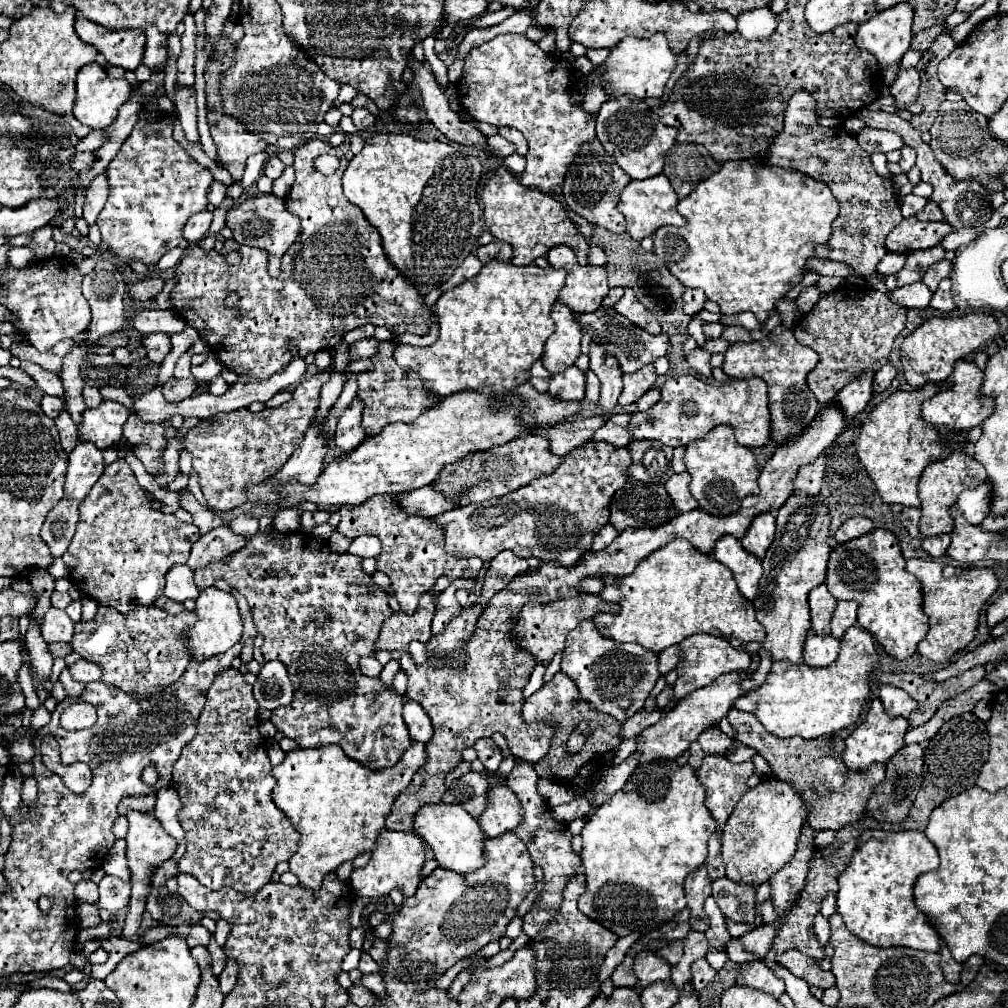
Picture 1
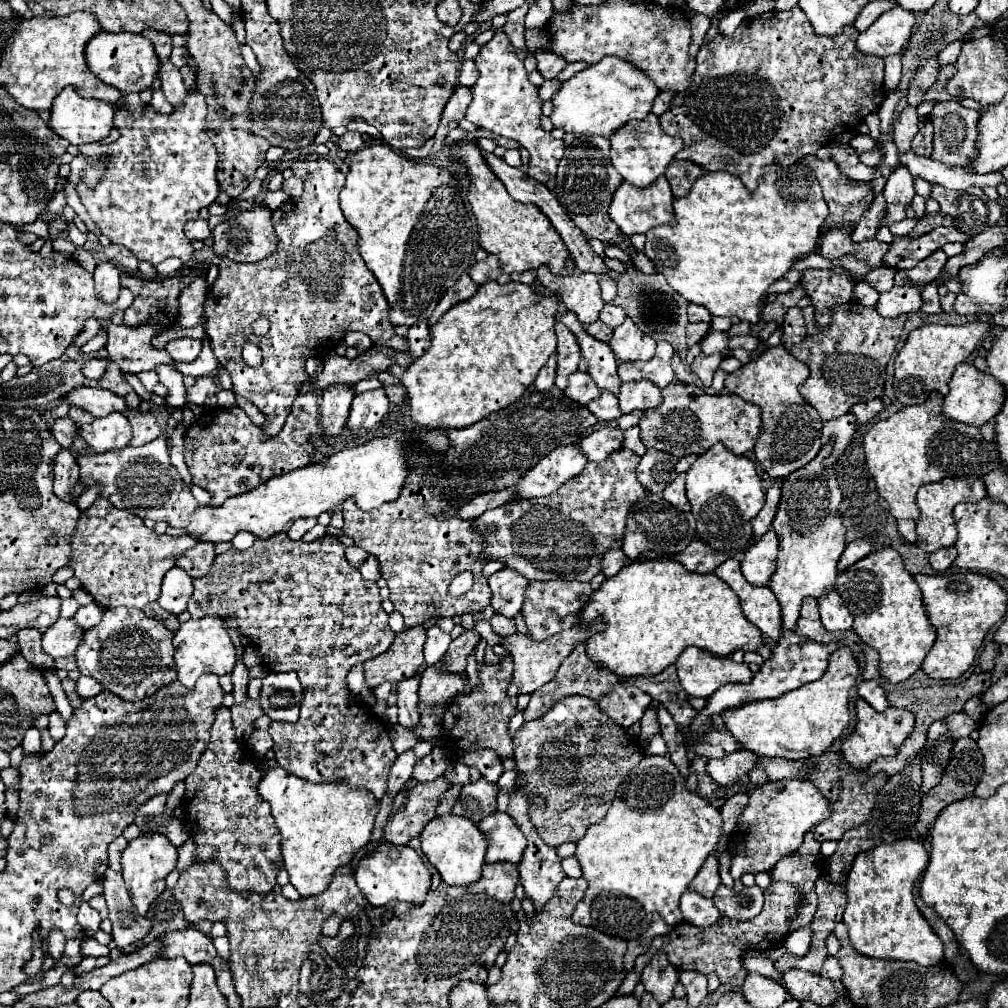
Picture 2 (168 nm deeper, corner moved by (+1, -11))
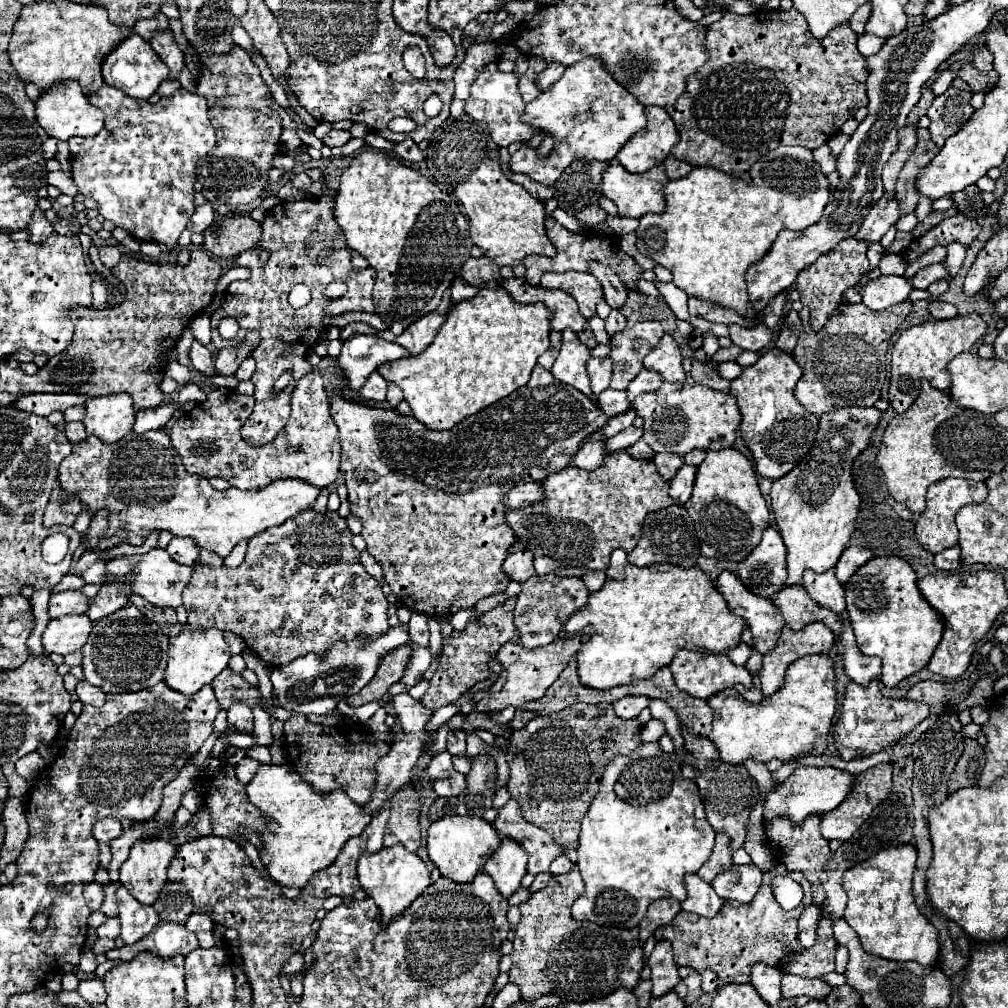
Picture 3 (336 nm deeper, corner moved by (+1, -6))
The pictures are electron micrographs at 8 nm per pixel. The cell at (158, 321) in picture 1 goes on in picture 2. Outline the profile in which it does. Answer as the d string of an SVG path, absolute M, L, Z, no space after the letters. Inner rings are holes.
M179 338L173 340L165 346L165 350L171 354L171 358L175 362L193 362L199 352L201 352L201 340L193 340L193 338Z

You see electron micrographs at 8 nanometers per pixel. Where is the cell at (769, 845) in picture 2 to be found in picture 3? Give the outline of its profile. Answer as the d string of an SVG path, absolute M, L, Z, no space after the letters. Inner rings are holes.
M799 767L765 797L763 819L771 821L781 815L781 817L789 819L793 825L801 825L801 821L813 813L825 815L825 813L833 811L849 795L853 779L855 777L851 773L833 769L833 767L821 767L821 769L819 767Z

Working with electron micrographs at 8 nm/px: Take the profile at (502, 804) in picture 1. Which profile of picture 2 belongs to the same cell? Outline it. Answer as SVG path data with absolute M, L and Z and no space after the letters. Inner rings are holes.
M495 812L479 822L479 830L489 840L489 850L485 854L485 862L509 862L519 864L523 850L527 846L525 836L517 826L513 826L513 820L507 814Z

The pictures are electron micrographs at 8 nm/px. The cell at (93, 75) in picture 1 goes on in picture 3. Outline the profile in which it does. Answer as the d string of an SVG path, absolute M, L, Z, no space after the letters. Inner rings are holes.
M75 81L45 91L41 99L35 103L35 117L49 137L57 137L61 141L69 141L69 137L75 137L75 135L93 137L105 125L105 115L101 113L101 109L97 109L95 105L89 105L89 99L83 95L81 87Z

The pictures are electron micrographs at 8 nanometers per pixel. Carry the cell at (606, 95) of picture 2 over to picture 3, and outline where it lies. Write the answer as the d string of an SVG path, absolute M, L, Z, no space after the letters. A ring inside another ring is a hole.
M587 57L581 63L567 67L565 75L543 91L533 103L527 103L523 119L555 137L555 147L549 157L539 159L535 149L521 147L511 155L511 169L527 173L543 185L553 185L563 169L575 159L611 161L621 145L639 129L645 127L645 105L637 101L613 75L605 69L601 57Z

